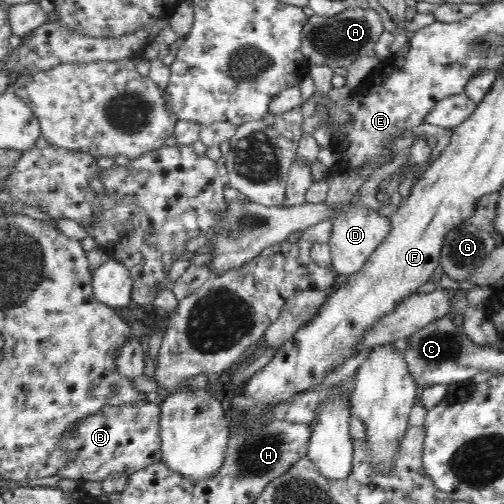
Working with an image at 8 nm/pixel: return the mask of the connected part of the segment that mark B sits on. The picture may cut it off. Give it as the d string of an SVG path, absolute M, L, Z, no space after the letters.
M146 401L141 406L126 406L126 408L115 409L108 404L102 407L100 413L96 413L83 421L74 433L66 434L64 446L70 448L80 447L77 458L65 470L60 472L59 477L71 478L79 483L87 481L102 482L106 476L114 474L114 472L124 472L132 475L140 470L148 468L148 466L160 463L162 461L162 447L160 436L160 416L161 408L155 402Z

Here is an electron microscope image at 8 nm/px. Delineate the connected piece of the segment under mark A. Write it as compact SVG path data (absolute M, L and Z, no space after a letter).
M353 7L336 16L310 16L302 28L300 53L307 65L312 67L348 68L358 58L374 56L374 52L384 31L380 15L375 10Z

